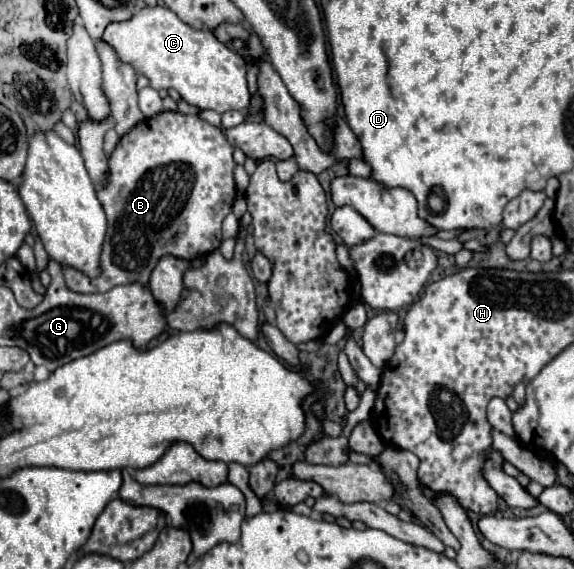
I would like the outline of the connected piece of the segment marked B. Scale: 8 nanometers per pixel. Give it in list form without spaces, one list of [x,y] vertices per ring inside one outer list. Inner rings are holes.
[[[163,111],[157,117],[137,123],[127,135],[121,137],[117,149],[109,155],[109,181],[103,189],[97,189],[97,197],[109,221],[107,239],[101,253],[101,275],[97,279],[89,279],[73,267],[63,267],[67,287],[79,293],[103,293],[117,285],[147,285],[151,271],[163,255],[191,261],[219,249],[221,223],[231,213],[237,195],[233,171],[233,145],[227,141],[221,127],[207,123],[199,115]]]

